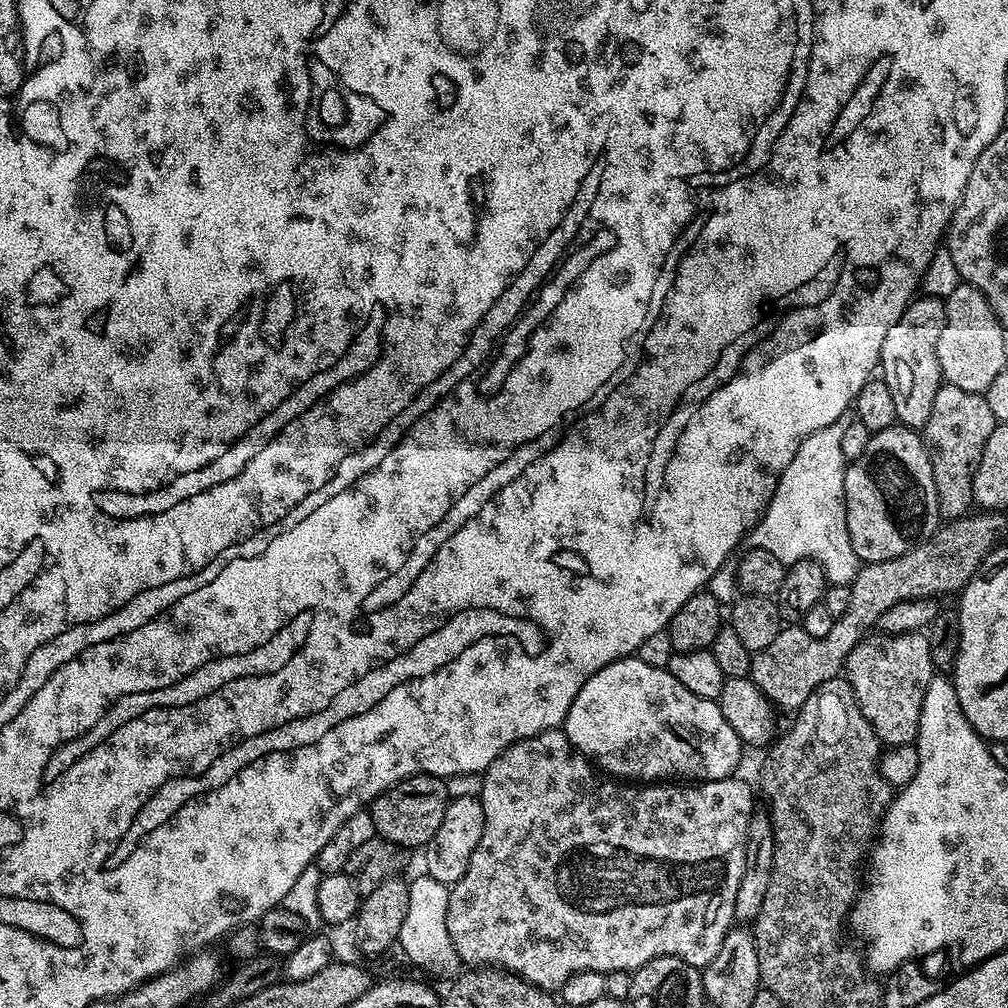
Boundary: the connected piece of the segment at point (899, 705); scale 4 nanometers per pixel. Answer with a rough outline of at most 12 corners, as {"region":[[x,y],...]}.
{"region":[[923,631],[869,634],[842,669],[885,745],[913,743],[934,669]]}

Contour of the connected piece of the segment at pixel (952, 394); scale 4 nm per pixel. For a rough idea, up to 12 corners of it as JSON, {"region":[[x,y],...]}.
{"region":[[945,383],[922,429],[941,521],[969,515],[997,423]]}

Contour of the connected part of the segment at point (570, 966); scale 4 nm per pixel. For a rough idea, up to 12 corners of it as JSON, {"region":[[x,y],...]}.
{"region":[[560,728],[482,773],[465,965],[555,993],[736,920],[751,786],[596,776]]}

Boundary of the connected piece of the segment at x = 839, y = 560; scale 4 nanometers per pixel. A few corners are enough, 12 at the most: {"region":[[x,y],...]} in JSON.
{"region":[[841,418],[782,470],[751,547],[817,560],[829,585],[862,562],[844,505]]}

